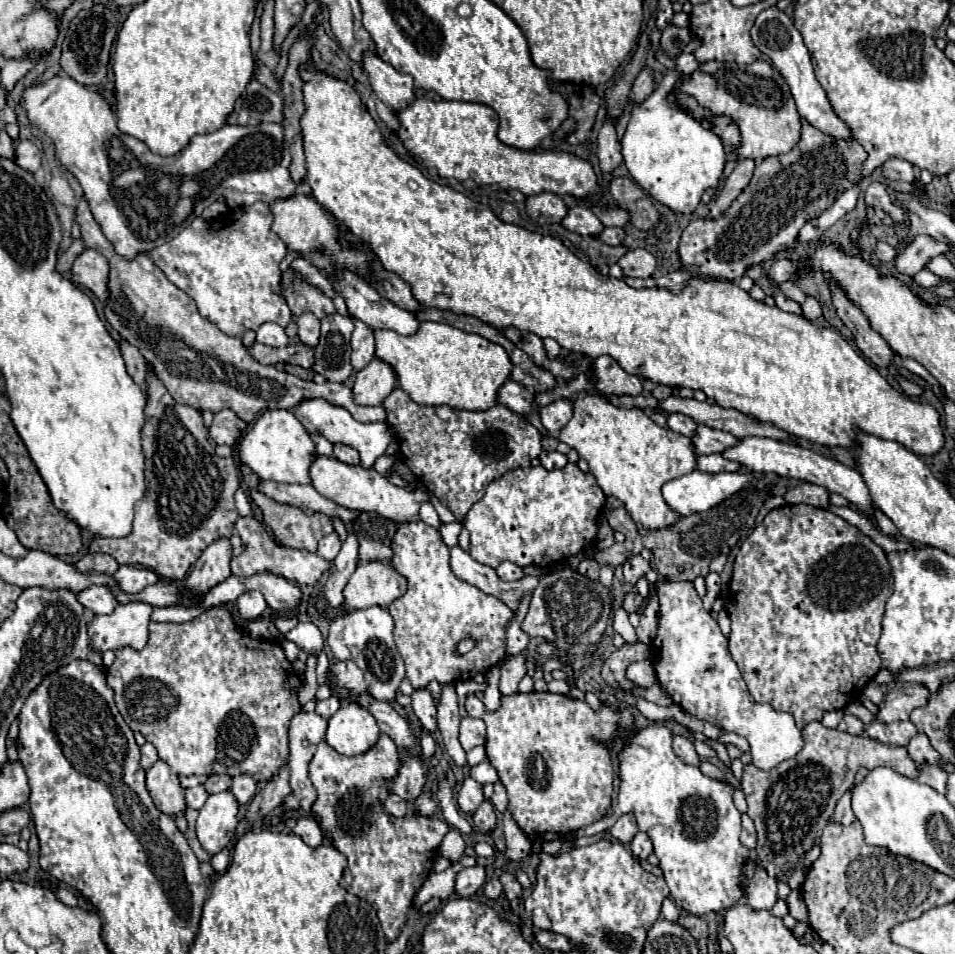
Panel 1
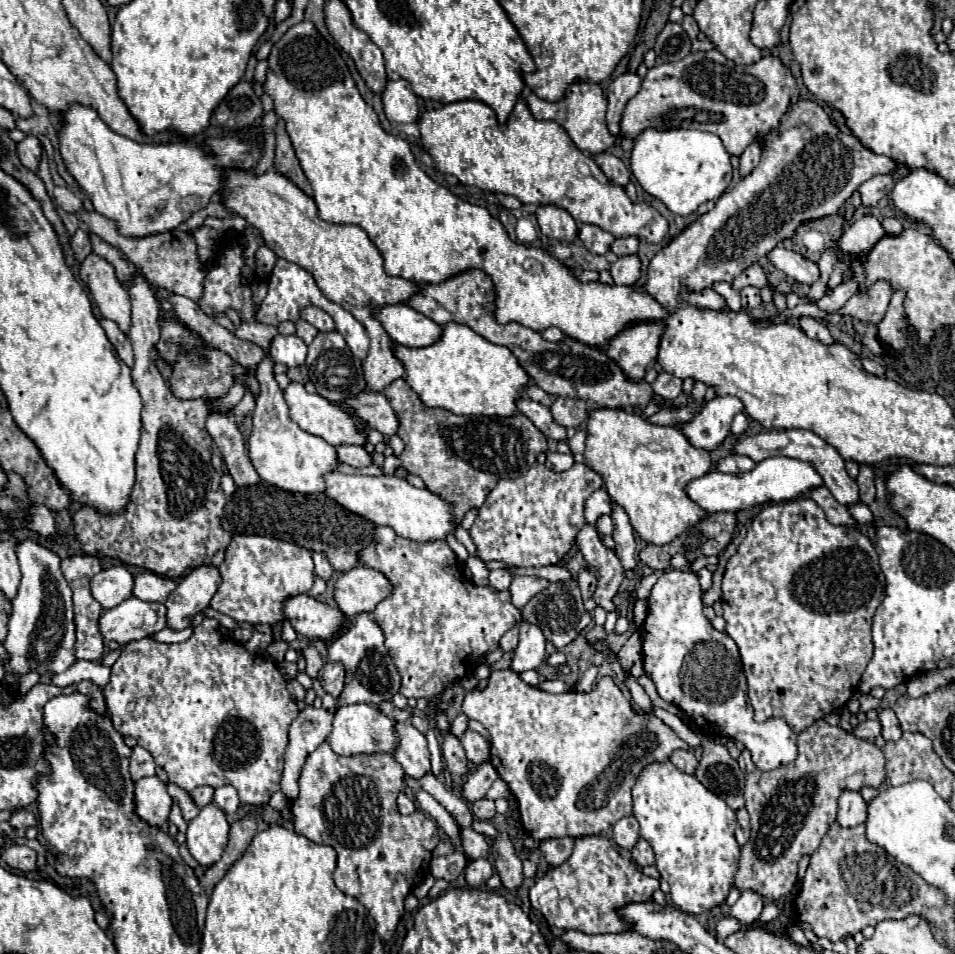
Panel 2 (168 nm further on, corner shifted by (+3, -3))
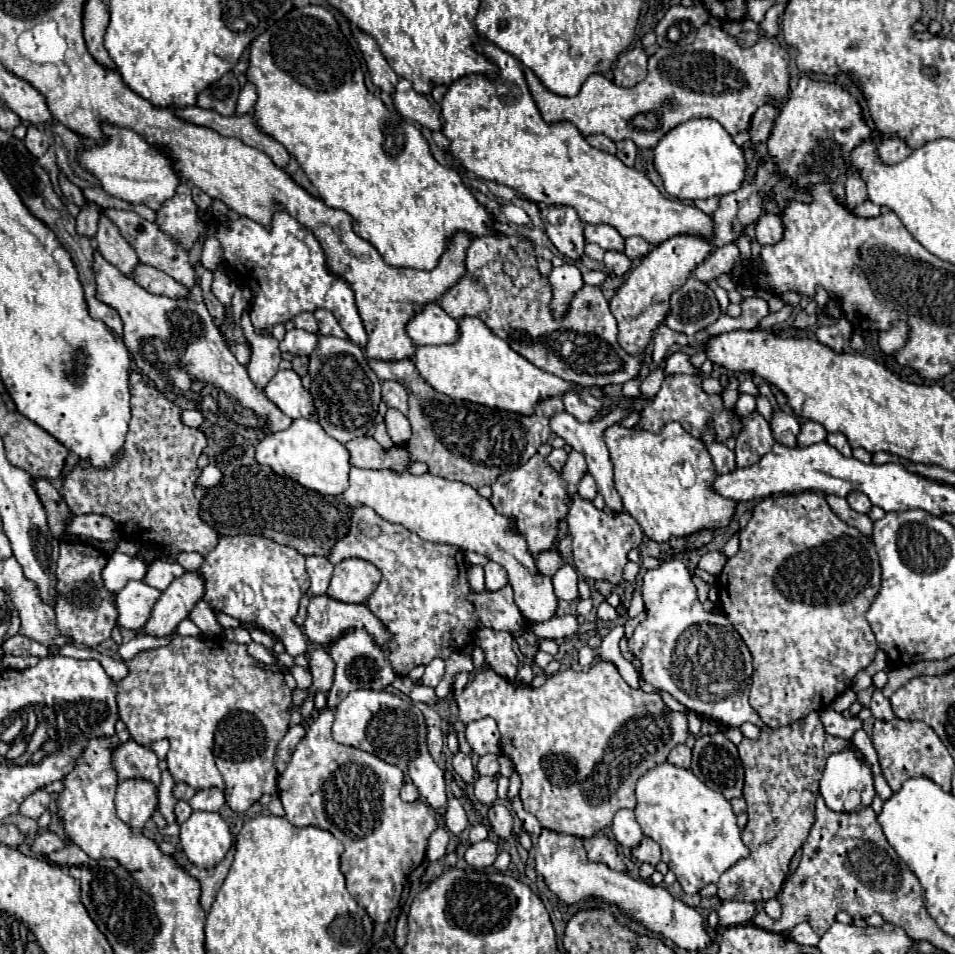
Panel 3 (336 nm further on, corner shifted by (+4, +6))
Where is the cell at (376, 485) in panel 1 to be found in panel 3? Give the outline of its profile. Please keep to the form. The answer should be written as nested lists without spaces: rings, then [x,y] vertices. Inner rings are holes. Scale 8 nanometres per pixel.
[[[353,467],[349,473],[349,487],[343,499],[351,505],[367,505],[377,511],[385,521],[399,523],[409,531],[417,533],[421,539],[431,543],[455,545],[461,551],[475,551],[487,559],[505,567],[509,575],[509,585],[515,593],[515,603],[527,621],[549,621],[557,613],[557,595],[553,591],[553,581],[541,575],[535,567],[535,555],[527,549],[527,541],[519,531],[513,529],[515,519],[497,513],[489,499],[481,497],[471,485],[449,481],[443,477],[411,475],[409,471],[397,475],[393,471],[373,471]]]

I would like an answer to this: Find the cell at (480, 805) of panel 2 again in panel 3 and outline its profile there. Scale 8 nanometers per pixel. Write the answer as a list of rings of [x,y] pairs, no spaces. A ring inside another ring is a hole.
[[[479,777],[473,787],[473,793],[481,803],[493,805],[497,801],[497,777]]]

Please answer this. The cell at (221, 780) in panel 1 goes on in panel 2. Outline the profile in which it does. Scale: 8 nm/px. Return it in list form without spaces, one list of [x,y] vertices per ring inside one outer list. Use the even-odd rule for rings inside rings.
[[[200,786],[200,788],[194,788],[190,794],[192,794],[194,802],[198,804],[198,808],[204,808],[206,804],[212,802],[212,792],[214,792],[212,786]]]

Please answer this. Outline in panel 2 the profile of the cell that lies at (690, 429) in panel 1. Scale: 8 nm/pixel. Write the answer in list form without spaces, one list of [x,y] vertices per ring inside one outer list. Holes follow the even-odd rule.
[[[716,396],[712,402],[704,404],[702,412],[680,426],[680,432],[696,448],[714,450],[724,442],[730,432],[732,418],[742,412],[744,406],[734,396]]]

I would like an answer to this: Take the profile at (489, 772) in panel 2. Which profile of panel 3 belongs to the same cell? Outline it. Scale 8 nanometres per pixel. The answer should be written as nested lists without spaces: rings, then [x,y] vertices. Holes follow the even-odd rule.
[[[483,755],[477,763],[479,775],[497,775],[499,773],[499,761],[497,755]]]

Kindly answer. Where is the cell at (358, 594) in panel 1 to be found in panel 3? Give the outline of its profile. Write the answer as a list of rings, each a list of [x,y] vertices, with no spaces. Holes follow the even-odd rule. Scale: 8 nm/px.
[[[343,559],[335,565],[327,595],[343,603],[365,603],[379,585],[379,569],[363,559]]]

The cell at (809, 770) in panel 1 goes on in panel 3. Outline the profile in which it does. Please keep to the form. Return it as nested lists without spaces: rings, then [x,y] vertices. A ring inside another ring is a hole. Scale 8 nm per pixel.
[[[817,711],[779,729],[765,727],[757,739],[747,739],[737,745],[745,769],[743,799],[747,803],[749,821],[743,829],[743,843],[749,847],[749,857],[727,869],[717,881],[717,897],[721,901],[739,899],[745,903],[767,901],[779,895],[789,871],[793,853],[805,843],[815,819],[815,799],[825,761],[831,753],[851,747],[849,739],[831,737],[825,733]]]

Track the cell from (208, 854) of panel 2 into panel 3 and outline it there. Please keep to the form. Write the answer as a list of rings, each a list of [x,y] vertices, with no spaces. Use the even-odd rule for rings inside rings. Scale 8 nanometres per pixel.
[[[195,811],[181,823],[181,847],[195,867],[215,867],[233,845],[233,835],[219,813]]]

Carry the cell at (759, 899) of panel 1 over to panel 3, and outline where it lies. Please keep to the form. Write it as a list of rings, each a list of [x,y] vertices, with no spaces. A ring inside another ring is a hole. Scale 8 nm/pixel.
[[[725,901],[721,903],[719,915],[719,927],[733,927],[733,925],[745,925],[751,921],[755,913],[753,903],[741,903],[741,901]]]

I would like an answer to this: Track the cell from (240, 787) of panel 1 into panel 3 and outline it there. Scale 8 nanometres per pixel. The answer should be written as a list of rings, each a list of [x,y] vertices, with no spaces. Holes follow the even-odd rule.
[[[205,789],[197,791],[191,799],[189,805],[193,811],[219,811],[219,807],[225,803],[225,795],[219,789]]]

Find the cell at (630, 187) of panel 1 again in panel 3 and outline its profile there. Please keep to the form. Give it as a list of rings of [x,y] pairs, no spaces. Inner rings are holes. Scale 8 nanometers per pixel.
[[[589,135],[587,137],[587,143],[591,145],[591,147],[595,147],[595,149],[601,149],[601,151],[607,151],[607,153],[615,153],[617,149],[615,149],[615,143],[607,137],[607,135]]]

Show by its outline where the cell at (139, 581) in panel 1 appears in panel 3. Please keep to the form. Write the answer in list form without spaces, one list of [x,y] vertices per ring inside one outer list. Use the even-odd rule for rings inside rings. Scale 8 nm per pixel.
[[[157,559],[149,565],[149,571],[145,575],[145,583],[159,589],[159,591],[165,591],[169,587],[169,583],[177,577],[181,577],[185,573],[185,569],[177,563],[177,561],[169,561],[169,559]]]

